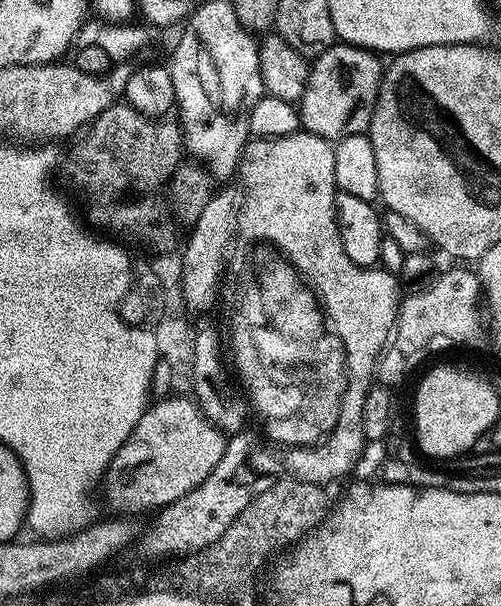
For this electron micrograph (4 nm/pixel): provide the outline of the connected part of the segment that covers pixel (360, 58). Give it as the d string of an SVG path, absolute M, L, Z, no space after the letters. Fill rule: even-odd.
M342 42L335 43L332 48L325 50L321 55L314 57L313 63L310 65L307 74L307 85L303 91L303 96L297 102L297 107L299 110L299 123L301 125L302 131L311 132L314 136L320 136L326 140L332 142L340 140L341 138L349 138L350 136L361 136L364 135L370 129L371 119L373 118L373 110L375 109L375 103L379 97L379 87L383 81L383 69L384 65L379 64L380 57L376 53L372 52L369 48L358 48L356 44L344 44Z

